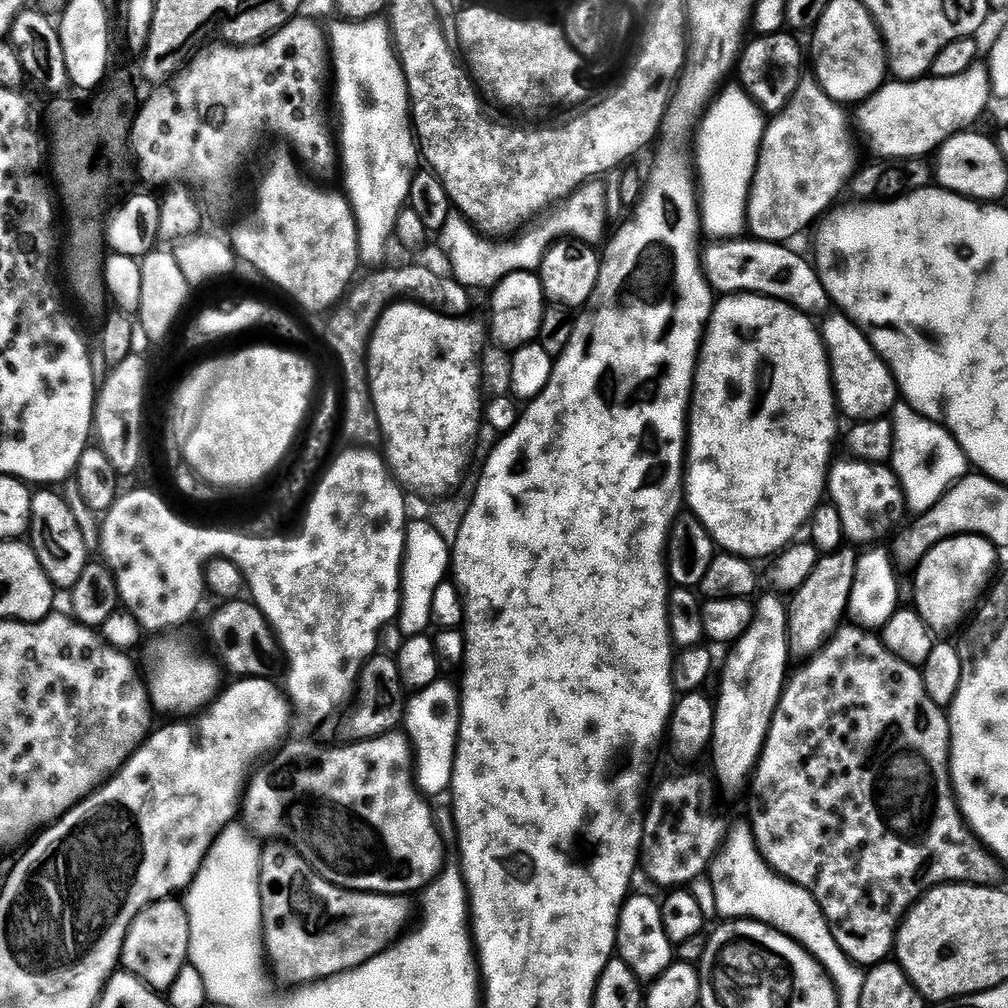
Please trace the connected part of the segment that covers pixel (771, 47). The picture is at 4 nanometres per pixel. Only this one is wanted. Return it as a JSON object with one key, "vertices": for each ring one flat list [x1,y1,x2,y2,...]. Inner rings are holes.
{"vertices":[[791,31,775,32,769,36,756,36,743,45,738,61,740,72,739,87,747,92,760,111,765,114,781,112,790,102,794,90,800,85,805,75,806,52,800,49,800,44,792,36]]}

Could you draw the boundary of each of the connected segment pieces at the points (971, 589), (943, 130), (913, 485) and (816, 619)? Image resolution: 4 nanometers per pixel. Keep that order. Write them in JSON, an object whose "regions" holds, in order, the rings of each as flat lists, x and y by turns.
{"regions":[[[950,536,947,540,938,542,938,546,934,546,921,558,914,569,914,608,920,613,924,625,929,630,939,634,948,632,951,628,959,629,965,623,966,617,977,607,982,594,989,591,990,581,993,579,992,571,996,568,996,555,996,545,980,536]],[[977,62,966,70,966,74,958,74,954,78,921,78,918,80,905,80,903,82,886,82,855,109,860,119,860,128,868,139,868,144,877,152,877,157,888,160,915,160,928,158,945,144,951,136,971,129,973,122,988,110,988,100,991,99,992,87,988,77,988,69,983,63]],[[906,402,897,403,890,413,892,422,892,458,890,467,900,481,909,513,929,512,959,481,969,475,968,455,958,446,944,425,927,420]],[[852,546,821,555,810,578,806,578,806,582,802,582,802,586,791,597,788,609,788,651,795,659,797,656,800,662,815,656,841,627,840,619,845,619,850,590,854,586,857,559,857,549]]]}

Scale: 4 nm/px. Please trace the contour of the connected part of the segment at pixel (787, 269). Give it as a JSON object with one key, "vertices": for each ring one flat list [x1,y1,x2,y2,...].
{"vertices":[[733,238,723,242,712,242,702,252,702,267,708,285,716,294,751,294,769,296,794,306,802,314,813,318,829,315,833,302,826,286,816,272,815,263,799,256,792,246,771,244,755,238]]}

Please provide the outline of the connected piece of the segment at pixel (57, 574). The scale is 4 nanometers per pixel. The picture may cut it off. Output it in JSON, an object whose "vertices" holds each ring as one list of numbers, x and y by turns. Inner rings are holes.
{"vertices":[[33,491,30,543,53,585,60,590,71,590,78,578,82,578,84,567,90,563,90,553,80,529,77,509,72,509,56,492,59,491]]}

